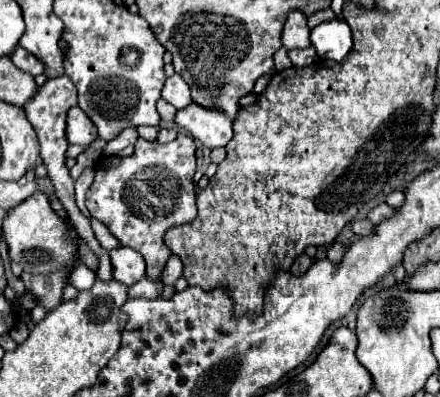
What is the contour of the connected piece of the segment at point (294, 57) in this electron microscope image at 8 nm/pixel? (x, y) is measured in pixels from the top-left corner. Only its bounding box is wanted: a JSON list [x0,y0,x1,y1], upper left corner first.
[289,47,317,67]

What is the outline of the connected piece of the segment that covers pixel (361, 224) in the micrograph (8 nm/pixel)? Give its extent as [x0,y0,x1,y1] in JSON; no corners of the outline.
[351,219,373,237]

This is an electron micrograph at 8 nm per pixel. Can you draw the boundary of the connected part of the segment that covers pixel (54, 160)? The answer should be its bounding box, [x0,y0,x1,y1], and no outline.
[25,75,111,281]

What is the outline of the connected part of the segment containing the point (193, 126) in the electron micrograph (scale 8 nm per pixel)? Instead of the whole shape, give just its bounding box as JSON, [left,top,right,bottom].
[175,103,233,149]

